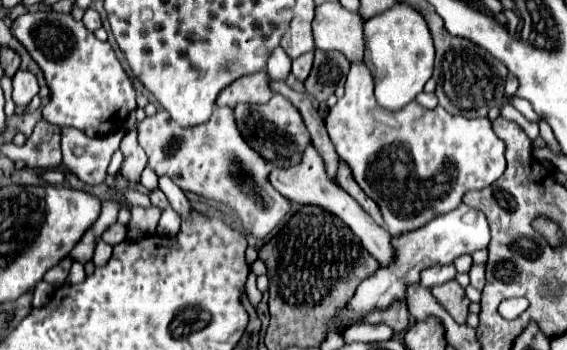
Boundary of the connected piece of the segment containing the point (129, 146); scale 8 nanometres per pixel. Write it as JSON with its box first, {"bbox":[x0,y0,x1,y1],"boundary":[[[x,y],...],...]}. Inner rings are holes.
{"bbox":[120,126,148,182],"boundary":[[[136,126],[130,128],[120,144],[120,150],[124,154],[124,166],[122,166],[122,176],[126,176],[130,182],[138,182],[142,170],[148,164],[148,156],[144,154],[144,148],[138,146],[138,138],[136,138]]]}

